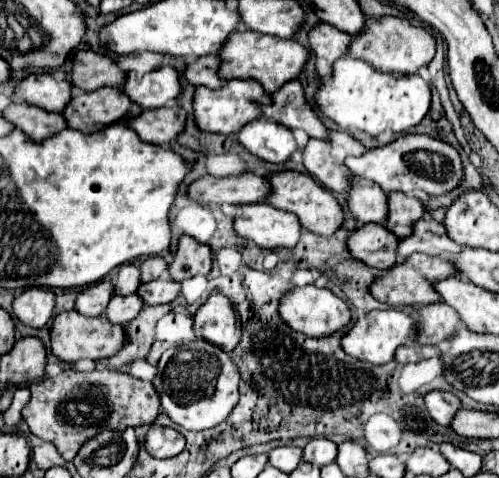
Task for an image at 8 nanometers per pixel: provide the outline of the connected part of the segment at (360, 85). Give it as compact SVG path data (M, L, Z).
M342 56L334 62L332 74L320 80L314 102L326 118L332 118L344 130L360 130L378 136L384 130L396 134L416 126L430 108L430 86L418 74L386 74L364 60Z

